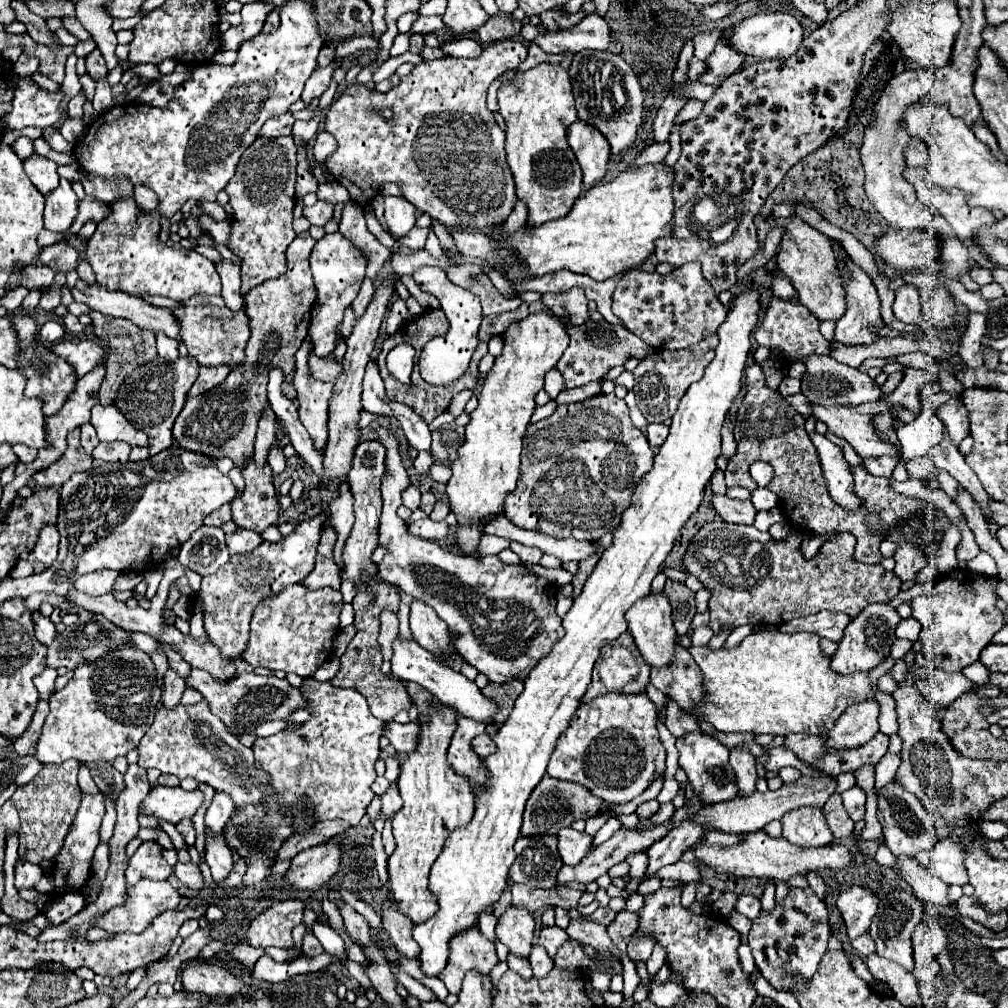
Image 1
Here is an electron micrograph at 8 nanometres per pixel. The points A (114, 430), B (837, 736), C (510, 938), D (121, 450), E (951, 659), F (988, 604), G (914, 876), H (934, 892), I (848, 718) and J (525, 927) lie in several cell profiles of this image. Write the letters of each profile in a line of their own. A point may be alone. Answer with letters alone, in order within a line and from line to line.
A
B I
C J
D
E F
G H

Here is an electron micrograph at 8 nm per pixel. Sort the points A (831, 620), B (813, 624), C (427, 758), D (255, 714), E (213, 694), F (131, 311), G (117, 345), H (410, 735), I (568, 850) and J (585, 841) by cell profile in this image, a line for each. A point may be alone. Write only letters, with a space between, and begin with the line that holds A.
A B
C
D E
F
G
H
I J

